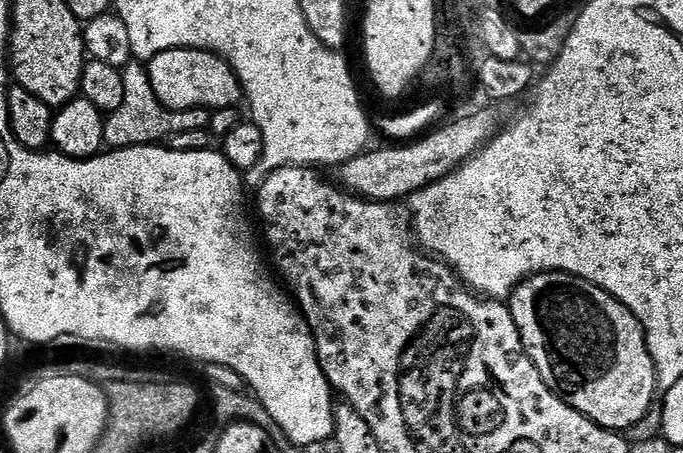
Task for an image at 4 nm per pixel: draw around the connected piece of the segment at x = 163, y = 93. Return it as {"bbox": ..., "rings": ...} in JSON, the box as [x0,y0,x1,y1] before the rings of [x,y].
{"bbox":[146,48,242,110],"rings":[[[201,48],[166,50],[147,61],[146,75],[150,86],[154,86],[154,94],[158,94],[167,108],[219,110],[239,105],[242,100],[240,80],[234,69],[215,52],[207,52]]]}

